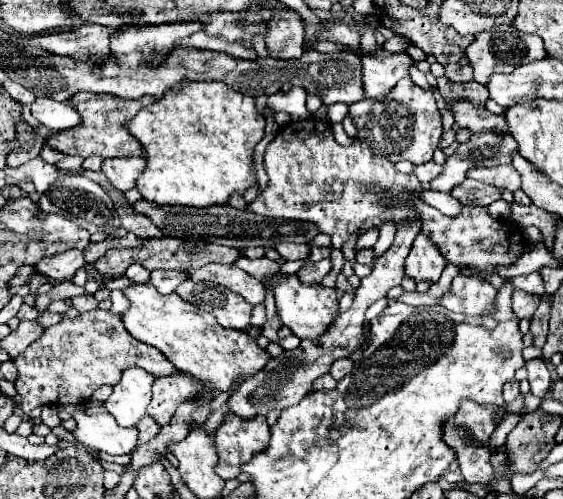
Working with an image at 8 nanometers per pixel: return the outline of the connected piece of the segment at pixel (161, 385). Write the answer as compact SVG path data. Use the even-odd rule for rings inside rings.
M176 371L170 377L156 379L152 391L154 391L154 397L148 407L148 413L160 425L170 423L176 413L176 407L184 401L196 401L198 405L204 405L214 399L214 393L208 383L202 383L182 371Z

